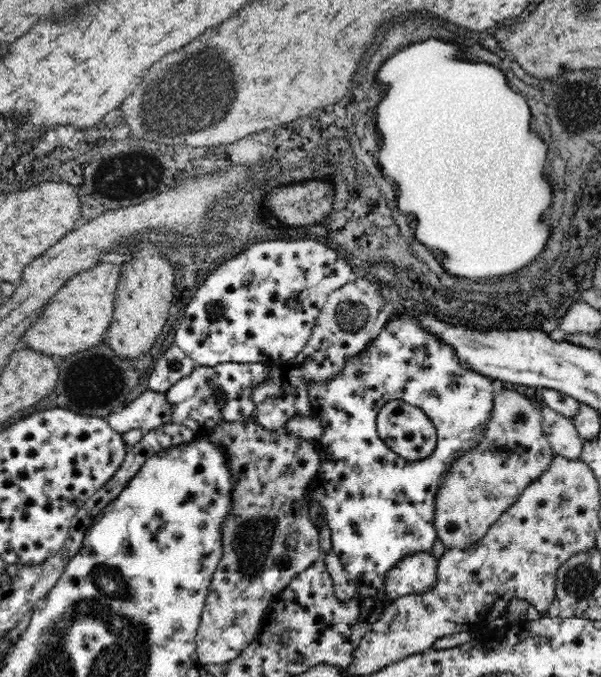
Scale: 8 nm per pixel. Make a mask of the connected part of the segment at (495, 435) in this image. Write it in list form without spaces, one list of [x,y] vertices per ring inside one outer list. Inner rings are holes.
[[[502,390],[496,398],[492,420],[484,428],[482,444],[460,458],[452,472],[444,474],[436,492],[436,532],[446,550],[456,548],[464,552],[482,542],[488,530],[548,470],[554,458],[556,454],[544,434],[544,410],[538,406],[538,400]]]

